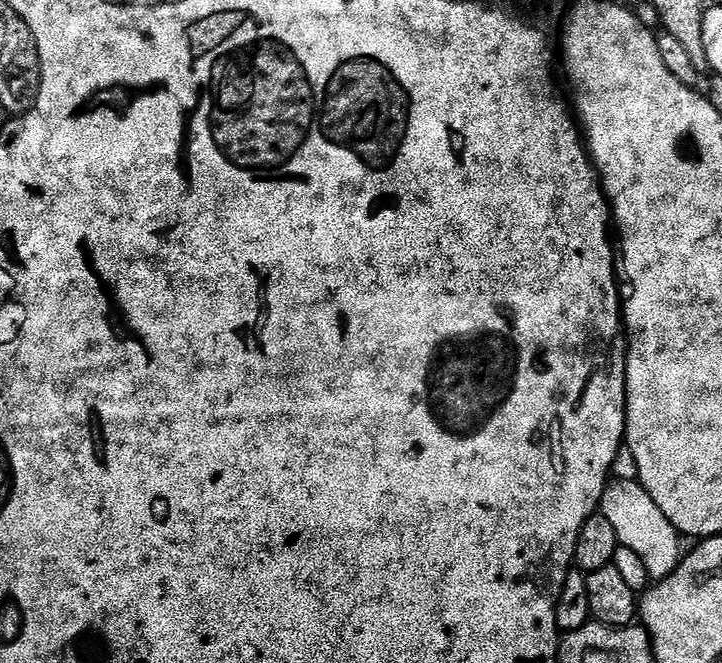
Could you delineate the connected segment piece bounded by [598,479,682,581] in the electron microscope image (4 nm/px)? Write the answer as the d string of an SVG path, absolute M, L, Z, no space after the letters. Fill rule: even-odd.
M620 480L609 483L604 489L604 497L600 499L599 515L614 526L614 534L618 534L618 542L622 548L634 550L638 558L646 565L649 577L653 581L664 580L671 572L675 572L682 559L680 552L681 533L662 514L658 502L644 488L644 485L632 480ZM633 480L633 481L632 481Z

